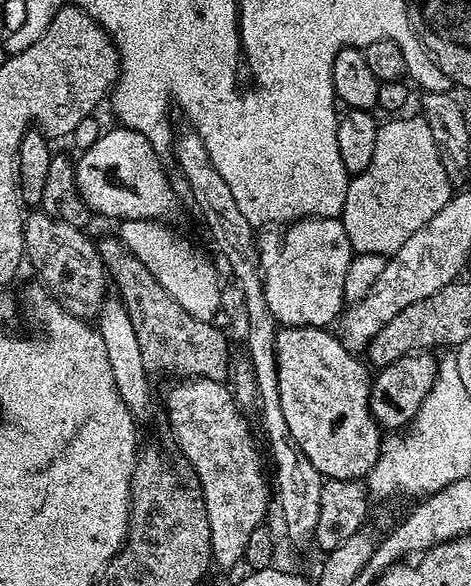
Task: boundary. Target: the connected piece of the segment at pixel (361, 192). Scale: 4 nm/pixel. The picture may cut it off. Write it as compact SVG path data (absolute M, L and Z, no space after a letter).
M395 116L387 120L391 122L384 121L380 125L377 132L377 148L373 148L373 164L369 164L369 168L365 168L365 172L354 175L347 183L341 221L345 228L345 236L349 236L349 244L355 254L381 254L384 256L396 254L401 248L401 244L405 244L405 240L409 240L409 236L413 236L413 232L417 232L421 227L426 226L429 220L433 220L433 216L437 216L437 212L441 212L441 208L445 208L445 204L451 199L453 187L445 176L445 168L441 168L441 160L437 156L437 144L433 144L433 132L429 132L429 124L422 116L403 117L407 116Z

